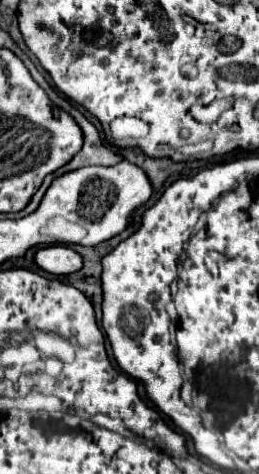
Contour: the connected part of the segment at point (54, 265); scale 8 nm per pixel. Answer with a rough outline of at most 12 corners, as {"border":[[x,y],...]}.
{"border":[[45,246],[35,262],[51,274],[81,270],[79,252],[69,246]]}

